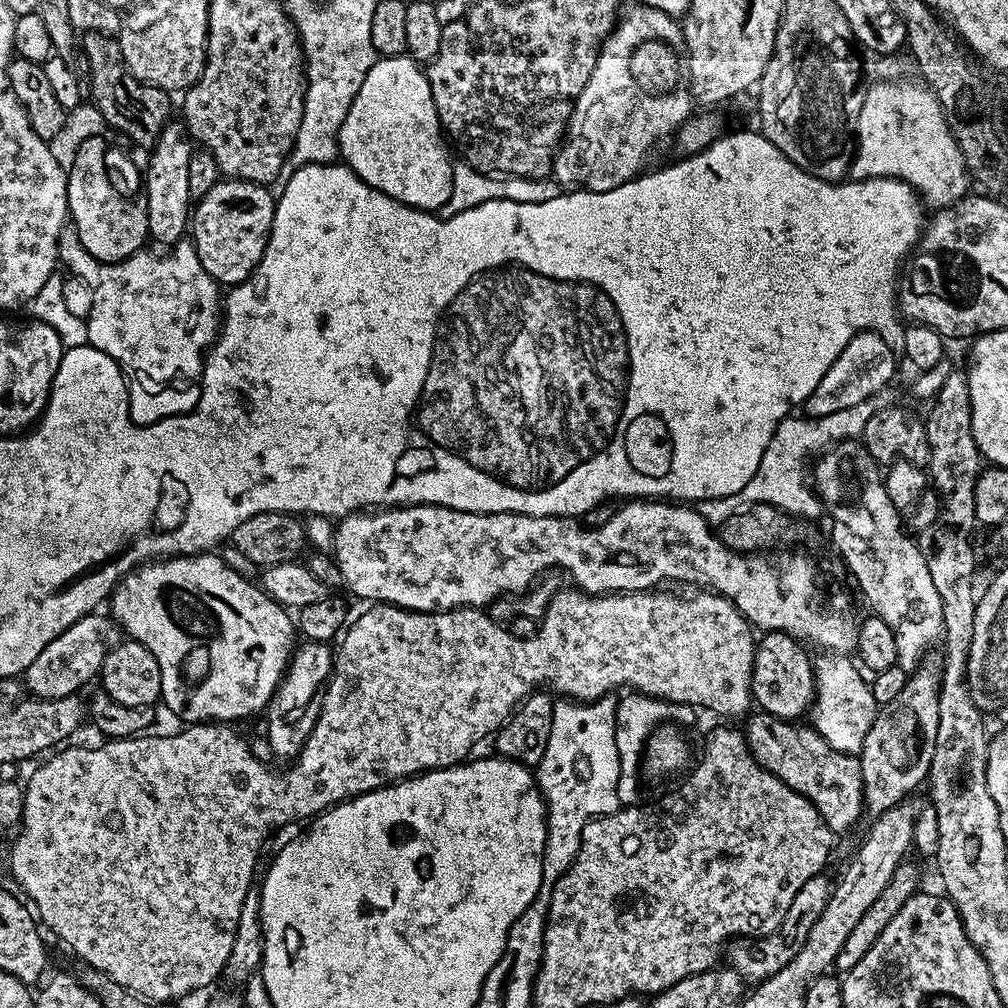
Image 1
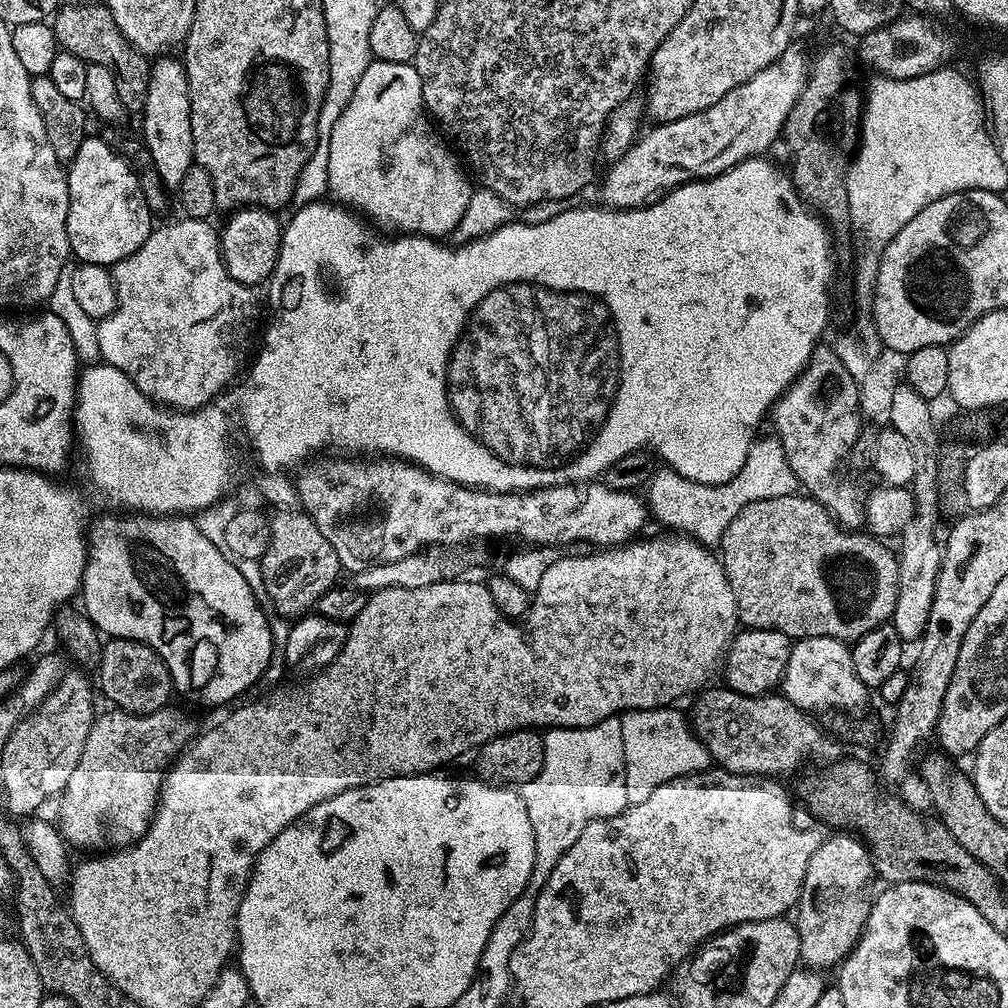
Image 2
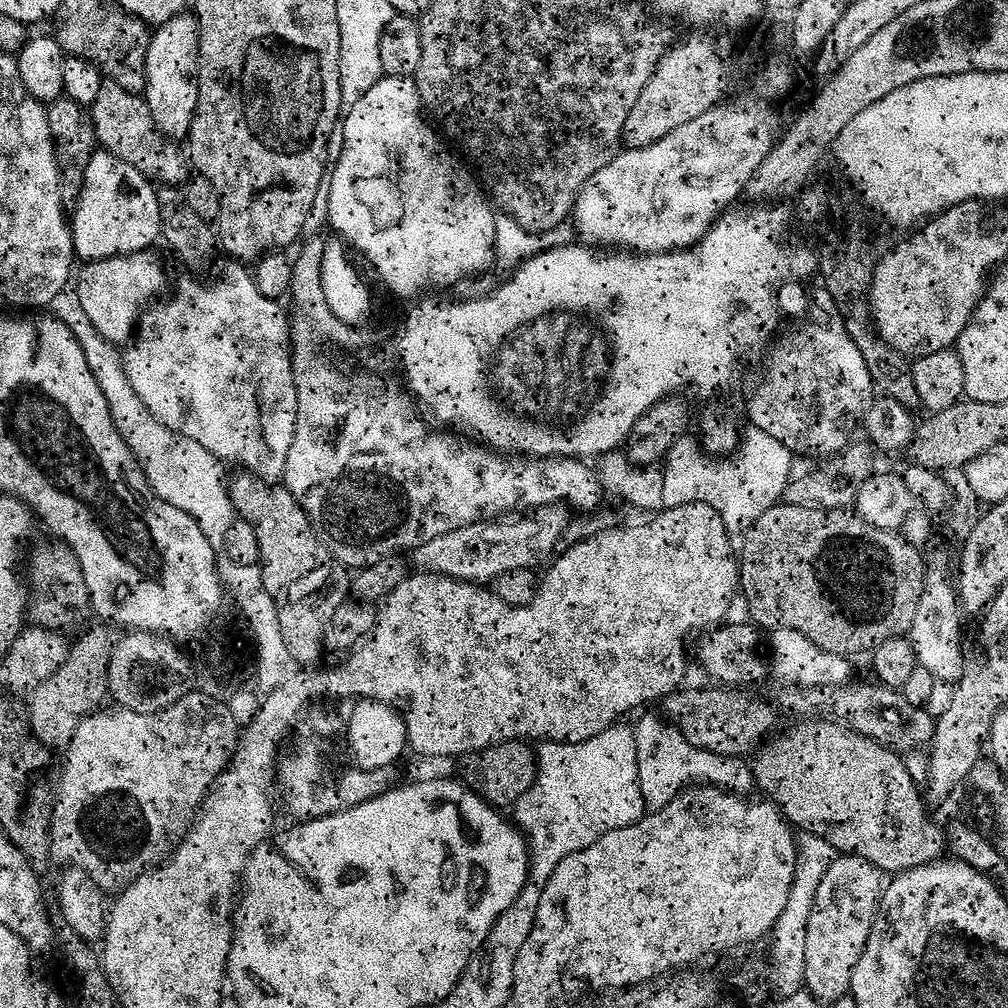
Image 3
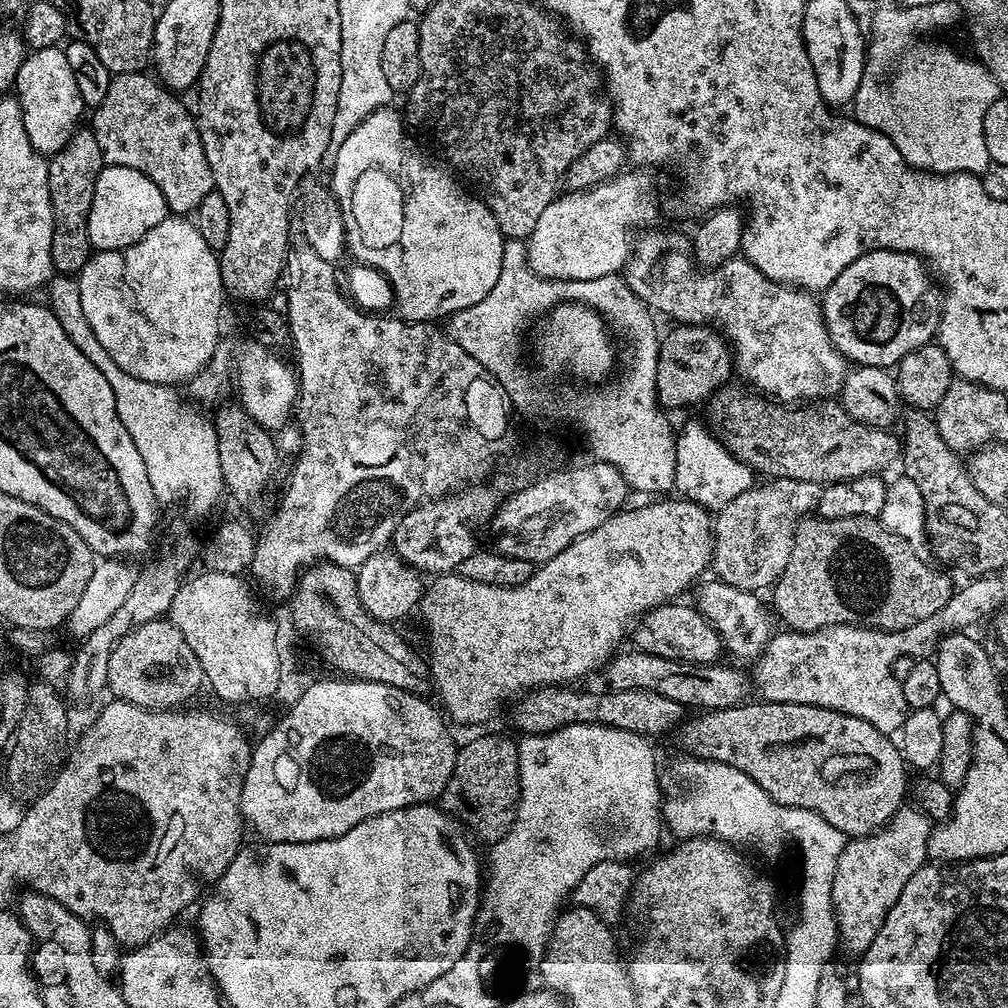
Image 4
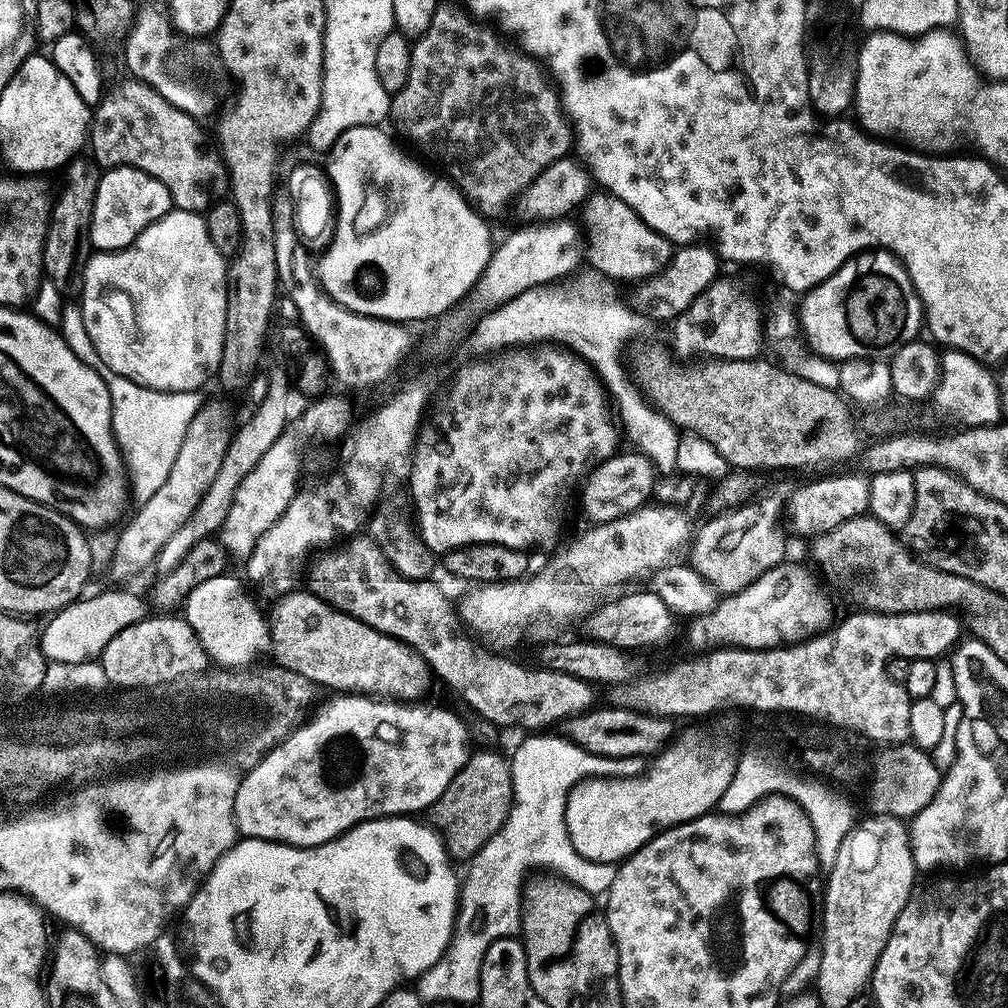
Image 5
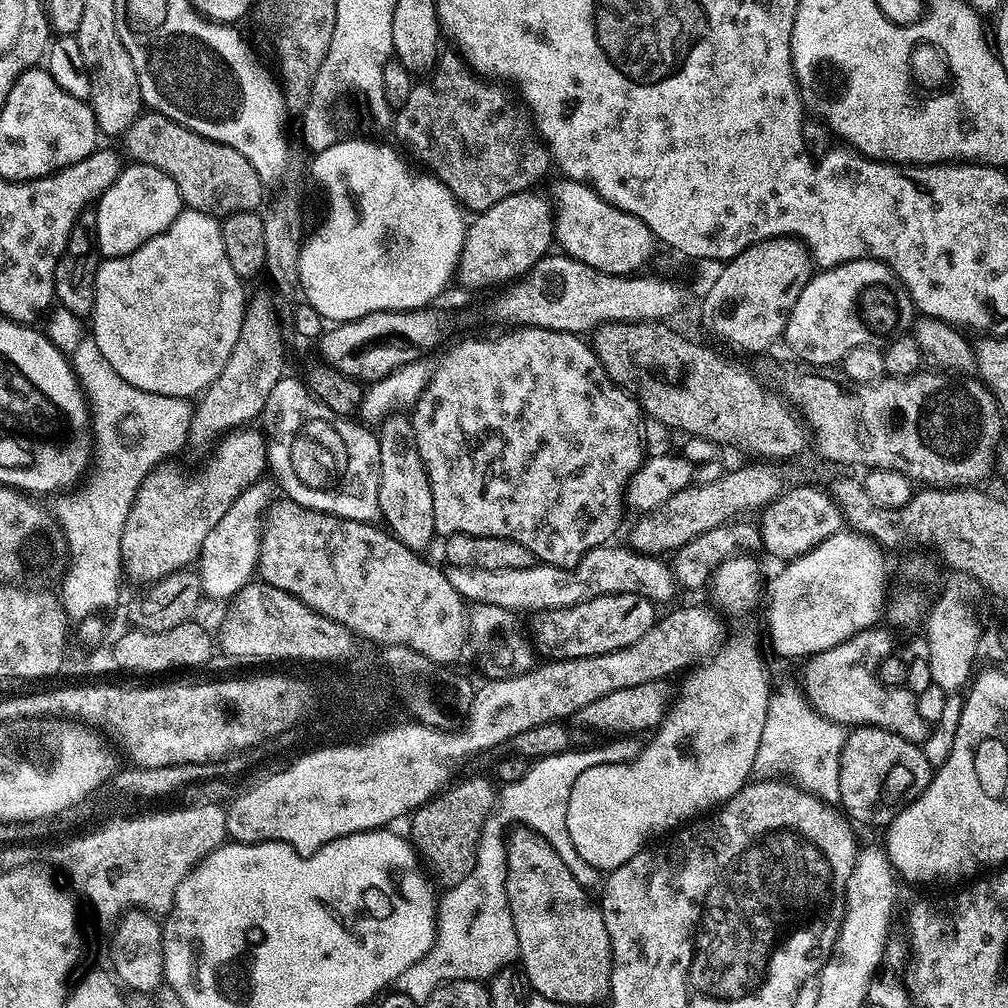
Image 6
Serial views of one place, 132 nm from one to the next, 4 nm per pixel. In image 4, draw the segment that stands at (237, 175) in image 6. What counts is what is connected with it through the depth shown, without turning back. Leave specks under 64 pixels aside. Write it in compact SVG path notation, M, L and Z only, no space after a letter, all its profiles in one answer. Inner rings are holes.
M141 70L139 72L118 72L112 76L110 86L106 90L106 96L101 104L95 105L94 111L96 112L92 116L90 121L90 127L94 138L98 138L98 150L102 150L104 155L105 165L111 166L114 164L121 164L126 166L130 170L138 170L142 174L146 174L146 178L150 178L150 182L154 182L154 186L158 186L158 190L162 190L162 198L166 198L166 206L169 213L172 214L192 214L195 213L198 202L202 202L202 198L206 194L210 194L216 186L214 178L212 177L212 171L210 170L210 164L206 162L206 156L202 150L202 144L200 142L200 135L196 130L196 121L193 113L184 109L184 104L180 100L175 100L173 93L168 91L164 86L151 75L147 76L147 71Z

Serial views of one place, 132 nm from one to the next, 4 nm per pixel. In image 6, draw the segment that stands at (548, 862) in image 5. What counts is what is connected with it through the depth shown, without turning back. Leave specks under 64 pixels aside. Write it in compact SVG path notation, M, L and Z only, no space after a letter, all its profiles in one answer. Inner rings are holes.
M634 734L611 740L614 741L602 745L601 748L588 748L585 752L569 750L560 752L557 756L533 759L529 763L526 774L518 782L510 782L499 789L498 799L494 805L494 820L500 824L511 825L515 822L517 825L533 828L539 836L546 838L546 842L550 842L550 846L554 846L554 850L558 850L570 874L574 874L578 883L585 886L591 886L595 882L598 872L590 866L590 862L586 862L586 858L582 858L582 854L578 854L578 850L574 850L574 842L570 842L570 830L566 830L566 806L570 798L570 790L574 786L574 778L578 778L578 774L582 774L582 770L590 766L632 761L641 753L644 745L643 741ZM495 821L484 824L476 851L476 865L438 900L436 910L436 940L424 957L401 974L399 991L405 992L418 1006L423 1006L449 980L491 981L492 977L511 965L520 955L518 938L512 925L510 906L506 898L505 839L496 831Z

